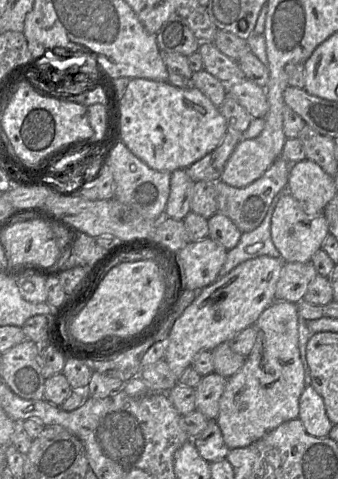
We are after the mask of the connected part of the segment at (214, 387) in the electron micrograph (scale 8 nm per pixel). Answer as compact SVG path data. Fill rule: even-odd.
M215 372L205 375L195 388L196 410L209 420L216 420L219 413L219 400L224 392L225 378Z

